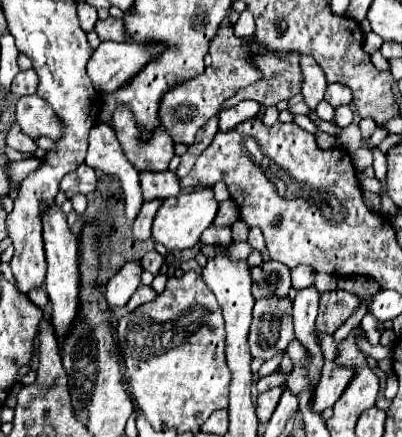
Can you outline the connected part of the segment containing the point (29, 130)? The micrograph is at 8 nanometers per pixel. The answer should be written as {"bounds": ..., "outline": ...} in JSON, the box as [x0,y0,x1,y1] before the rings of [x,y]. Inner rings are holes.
{"bounds":[17,96,61,142],"outline":[[[23,96],[17,102],[17,124],[31,138],[47,136],[53,142],[61,138],[61,120],[39,96]]]}

